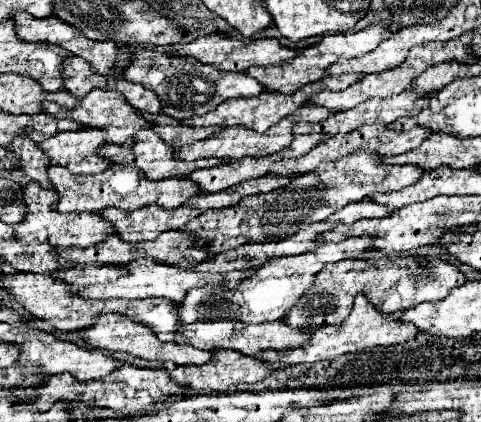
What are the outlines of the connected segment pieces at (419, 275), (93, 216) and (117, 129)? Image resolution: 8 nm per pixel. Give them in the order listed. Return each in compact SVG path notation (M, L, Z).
M397 257L397 259L377 259L377 261L353 261L347 259L343 263L327 265L317 273L313 285L303 293L299 305L291 307L285 313L283 321L295 329L311 329L321 325L339 325L351 313L353 301L357 295L365 295L367 301L379 313L395 313L411 309L423 301L439 301L447 297L447 293L465 283L465 277L457 271L455 265L433 259L413 259L413 257Z
M27 183L23 187L23 203L27 207L27 213L19 225L15 225L15 237L21 243L49 243L55 249L65 249L65 247L93 247L95 243L101 243L111 235L107 231L107 223L99 219L97 213L59 213L53 209L55 205L55 191L43 189L39 183Z
M93 89L89 91L85 97L81 97L81 103L77 109L63 109L57 103L43 103L43 111L57 117L57 119L73 119L85 127L93 127L93 129L105 129L105 141L107 143L115 143L115 145L123 145L129 147L133 141L133 133L137 129L147 127L145 119L137 115L137 111L127 105L127 101L123 99L123 95L115 95L115 91L103 91L103 89Z

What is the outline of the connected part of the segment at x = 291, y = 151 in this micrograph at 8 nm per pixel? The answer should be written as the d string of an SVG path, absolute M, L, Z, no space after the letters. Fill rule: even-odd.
M299 135L293 139L293 143L289 147L285 147L279 155L283 159L293 159L293 157L301 157L305 153L309 153L315 145L321 143L321 137L323 135Z

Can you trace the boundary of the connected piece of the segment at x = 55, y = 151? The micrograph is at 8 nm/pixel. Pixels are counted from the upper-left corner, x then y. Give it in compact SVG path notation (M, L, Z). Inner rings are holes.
M91 129L57 133L37 143L37 147L51 159L51 163L61 165L75 175L99 173L111 167L111 163L103 163L103 159L95 155L97 147L101 145L105 145L103 131L91 131Z

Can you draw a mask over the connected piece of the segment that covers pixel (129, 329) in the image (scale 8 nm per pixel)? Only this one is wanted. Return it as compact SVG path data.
M101 315L101 317L97 317L89 327L81 329L81 337L93 349L123 351L123 353L131 353L135 357L141 357L141 359L147 359L147 361L159 361L159 363L173 361L175 365L199 365L199 363L207 363L207 359L213 355L211 351L199 351L191 345L163 343L155 337L155 333L151 333L149 327L139 325L139 323L135 323L135 321L131 321L129 317L123 317L123 315Z

